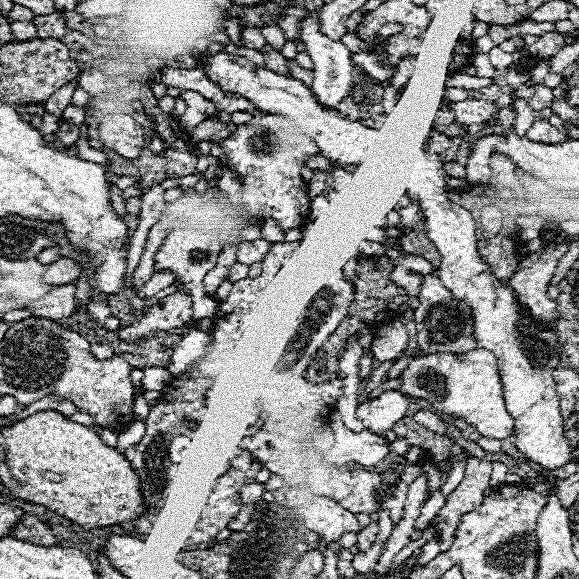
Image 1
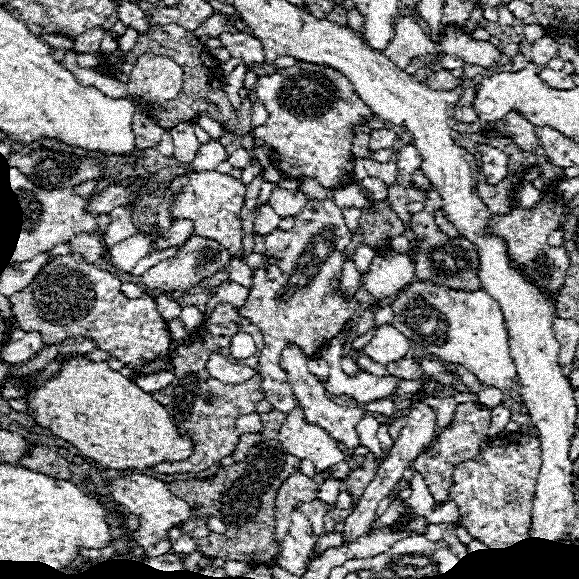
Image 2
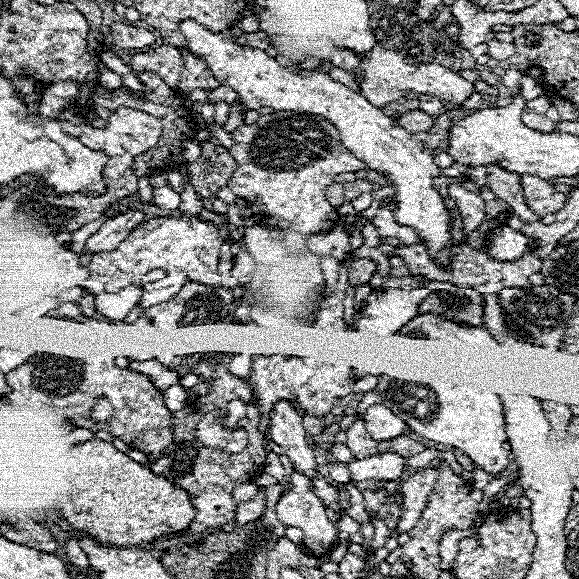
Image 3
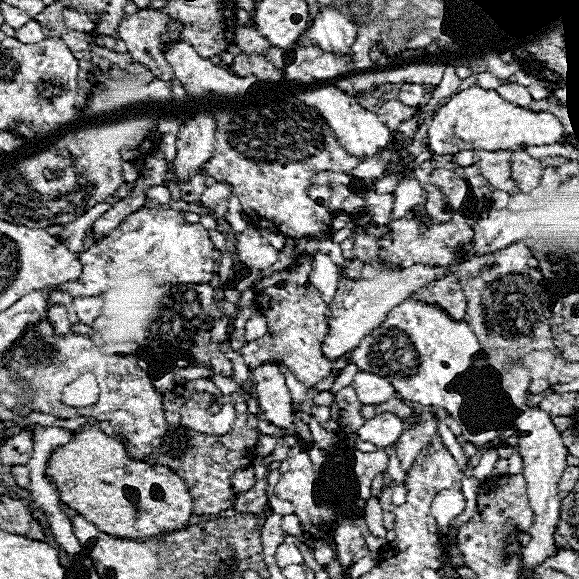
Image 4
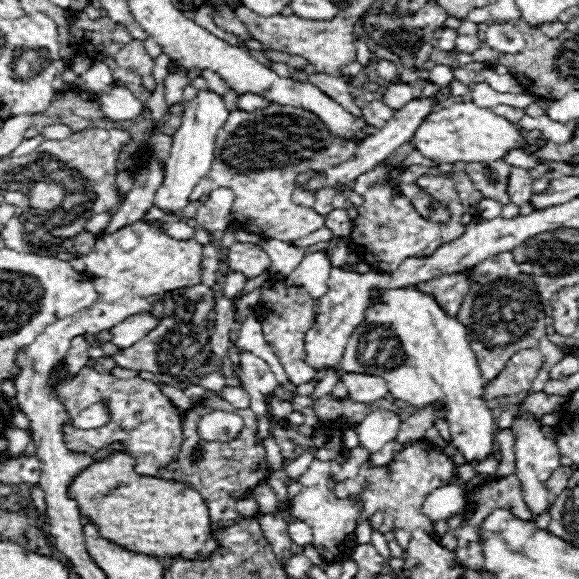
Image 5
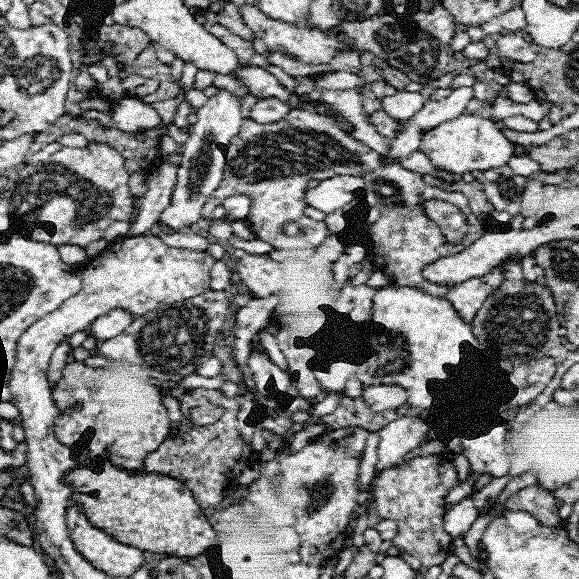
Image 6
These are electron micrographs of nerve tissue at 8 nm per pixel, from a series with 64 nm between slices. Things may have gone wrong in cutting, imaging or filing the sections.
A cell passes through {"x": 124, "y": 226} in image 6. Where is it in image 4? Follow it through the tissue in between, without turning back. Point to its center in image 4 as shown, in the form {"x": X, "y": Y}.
{"x": 73, "y": 237}

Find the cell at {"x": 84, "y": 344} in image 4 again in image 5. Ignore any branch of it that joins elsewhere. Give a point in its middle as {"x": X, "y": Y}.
{"x": 141, "y": 417}

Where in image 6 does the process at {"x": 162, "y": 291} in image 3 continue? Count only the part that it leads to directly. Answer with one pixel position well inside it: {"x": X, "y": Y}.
{"x": 109, "y": 326}

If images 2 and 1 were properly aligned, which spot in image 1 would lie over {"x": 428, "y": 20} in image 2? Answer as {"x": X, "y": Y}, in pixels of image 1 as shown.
{"x": 381, "y": 65}

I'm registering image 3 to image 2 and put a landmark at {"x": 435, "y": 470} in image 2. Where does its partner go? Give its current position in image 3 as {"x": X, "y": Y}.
{"x": 427, "y": 547}

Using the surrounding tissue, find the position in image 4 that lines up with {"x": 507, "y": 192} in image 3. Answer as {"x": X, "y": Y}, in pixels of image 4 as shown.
{"x": 494, "y": 170}

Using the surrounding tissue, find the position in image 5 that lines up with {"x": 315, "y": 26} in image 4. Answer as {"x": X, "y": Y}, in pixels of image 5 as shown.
{"x": 297, "y": 1}

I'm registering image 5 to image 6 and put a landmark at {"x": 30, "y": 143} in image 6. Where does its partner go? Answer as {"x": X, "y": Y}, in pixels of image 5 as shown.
{"x": 17, "y": 133}

